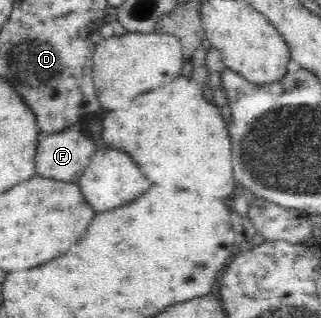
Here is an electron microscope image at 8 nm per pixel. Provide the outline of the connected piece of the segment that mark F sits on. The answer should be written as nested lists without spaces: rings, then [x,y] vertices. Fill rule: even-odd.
[[[72,128],[44,135],[40,133],[35,155],[36,175],[62,183],[78,183],[89,165],[95,144],[80,129]]]

